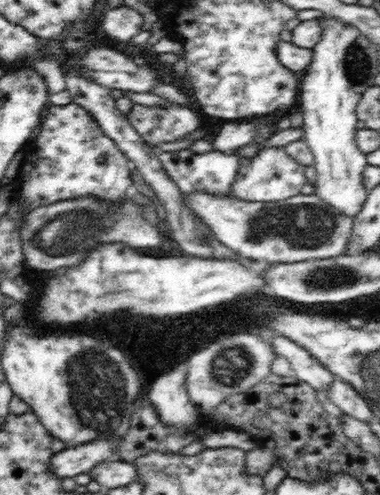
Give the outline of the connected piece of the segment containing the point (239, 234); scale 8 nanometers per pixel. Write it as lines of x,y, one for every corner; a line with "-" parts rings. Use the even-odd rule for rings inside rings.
194,192
184,196
186,205
223,245
240,258
272,264
297,263
344,255
355,220
340,214
318,195
296,195
278,202
246,202
234,196

